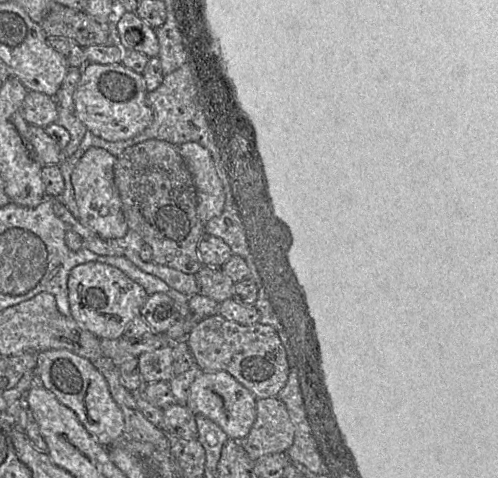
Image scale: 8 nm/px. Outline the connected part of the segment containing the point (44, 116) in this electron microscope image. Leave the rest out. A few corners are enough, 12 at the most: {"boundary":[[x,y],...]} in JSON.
{"boundary":[[29,91],[22,114],[28,125],[56,123],[54,97]]}

